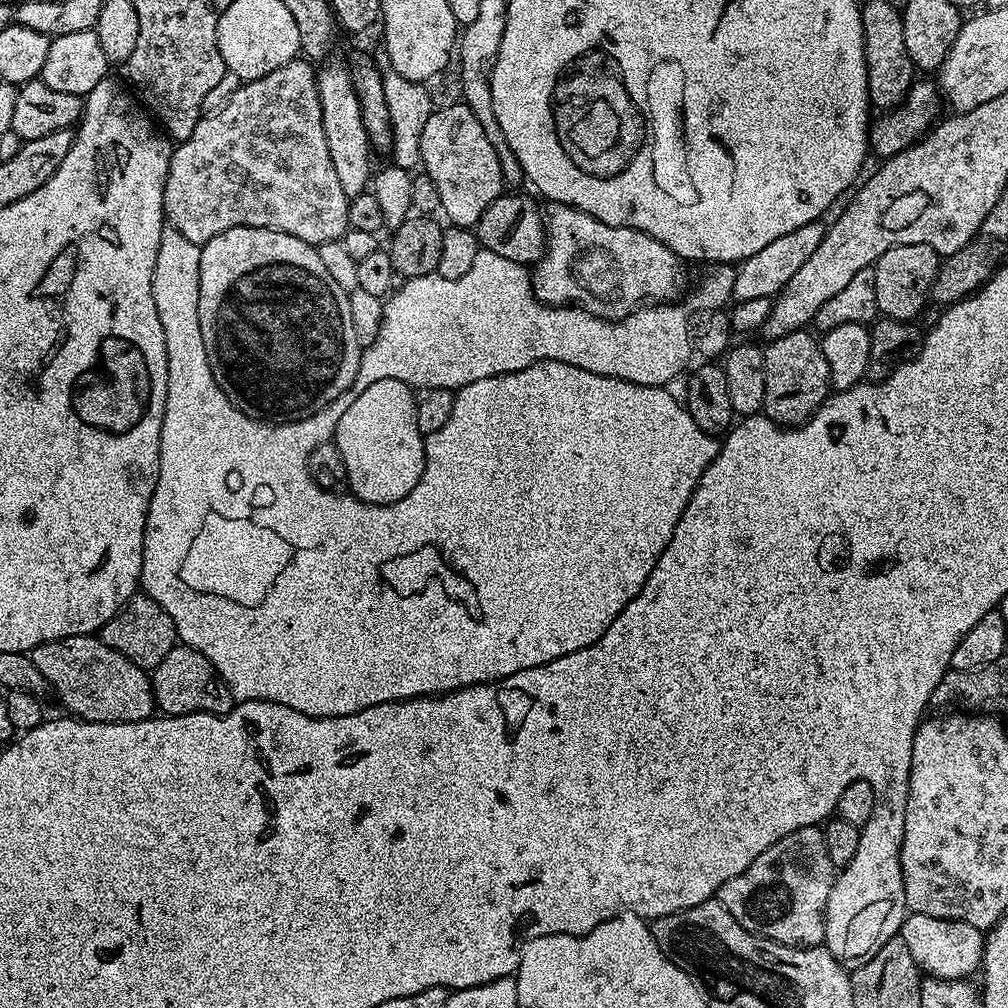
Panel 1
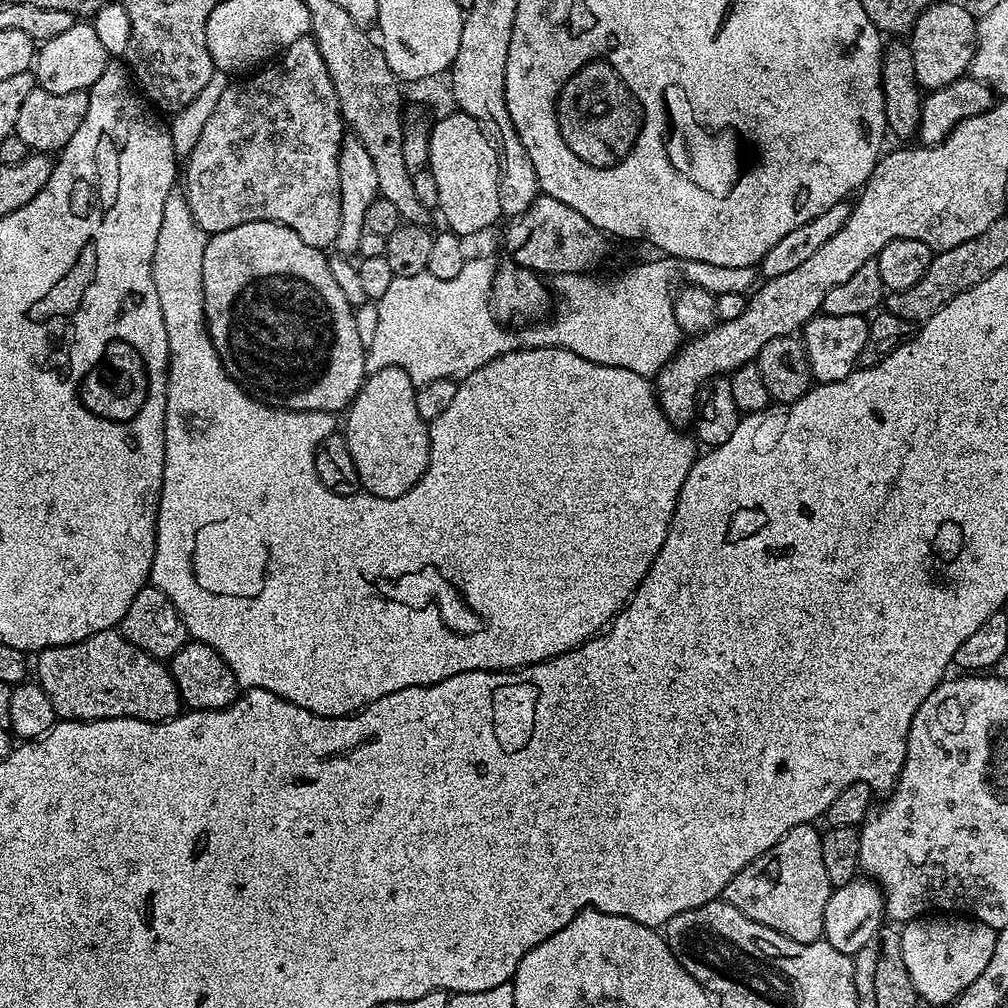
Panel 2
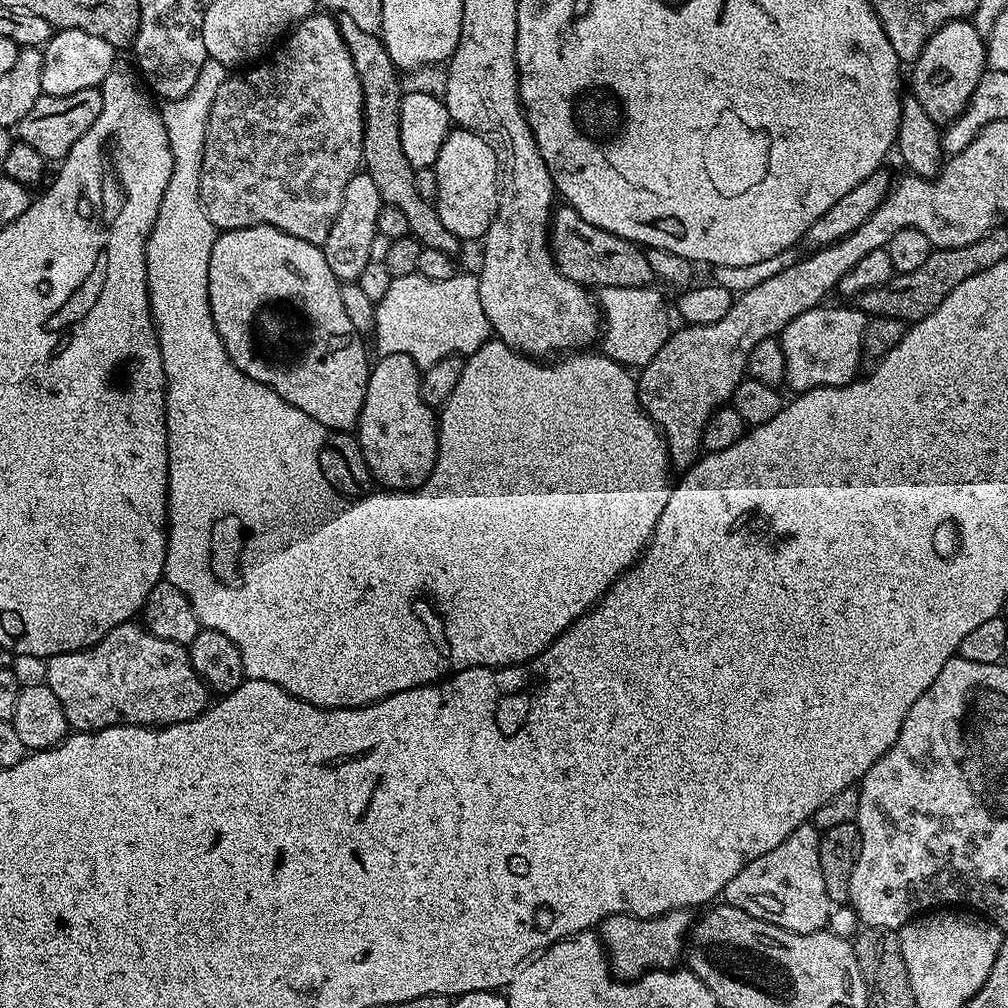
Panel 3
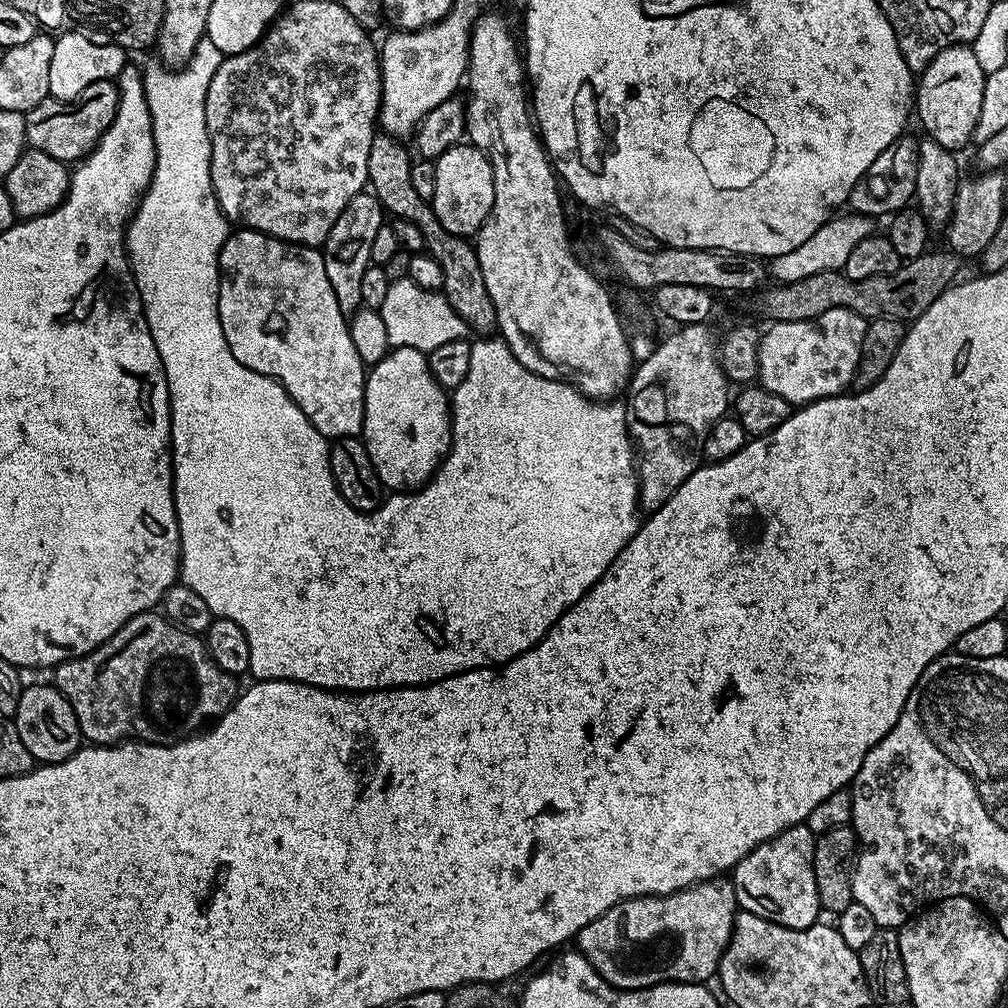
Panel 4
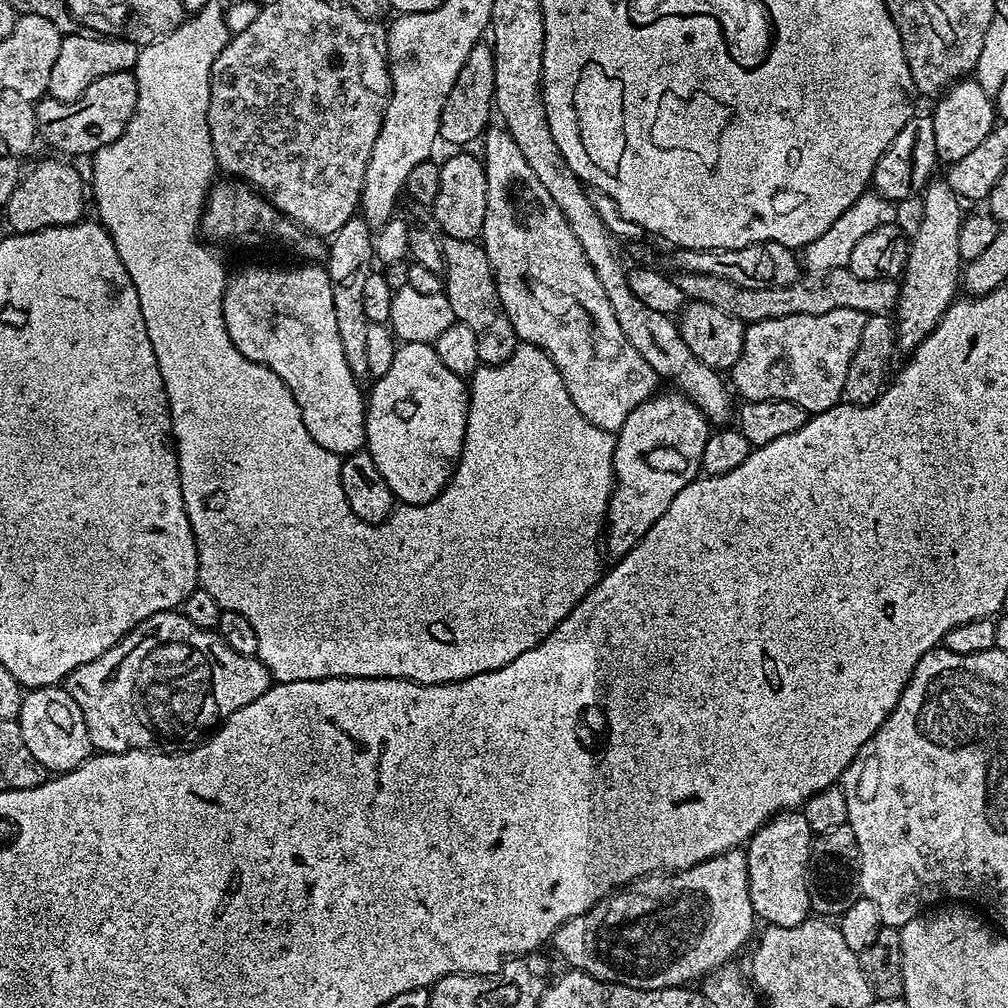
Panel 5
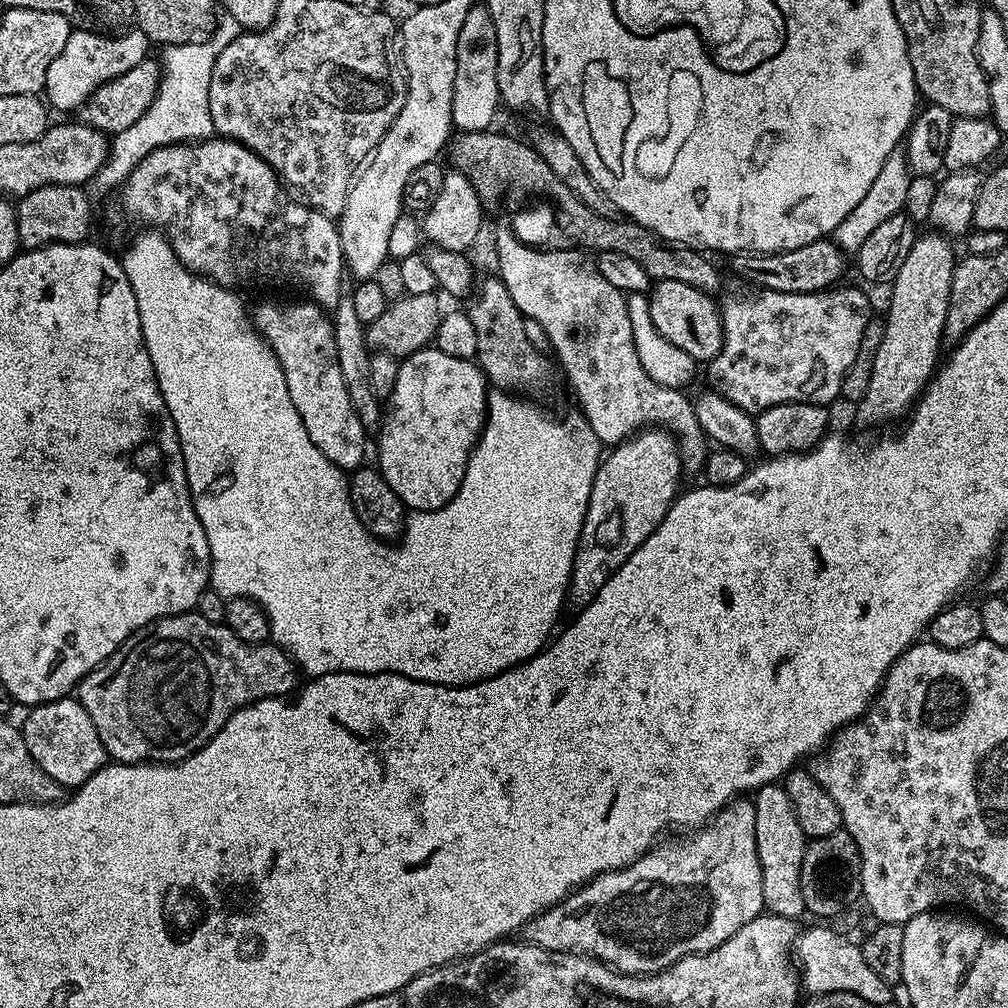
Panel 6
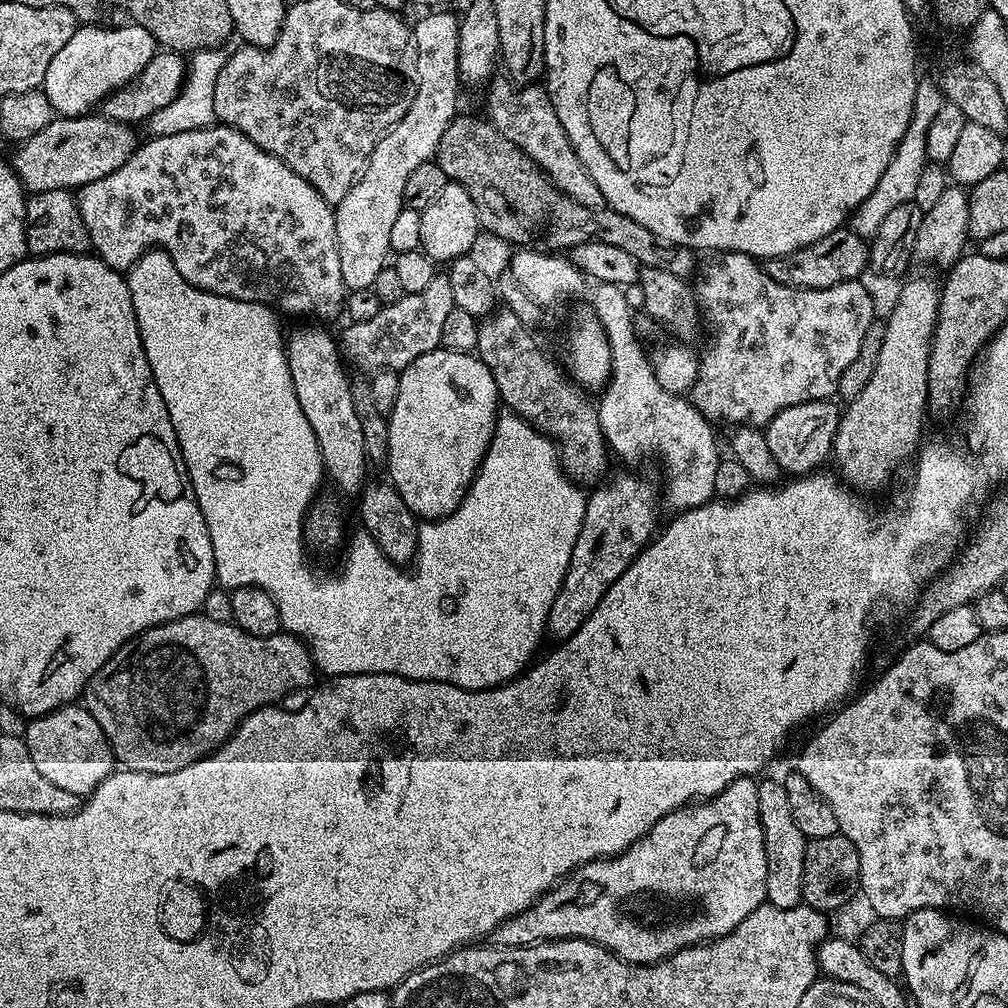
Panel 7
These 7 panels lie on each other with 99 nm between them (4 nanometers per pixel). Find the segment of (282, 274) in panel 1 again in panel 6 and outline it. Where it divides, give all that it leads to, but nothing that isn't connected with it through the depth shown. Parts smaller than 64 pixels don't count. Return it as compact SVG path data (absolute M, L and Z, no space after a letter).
M292 299L296 300L260 304L250 318L260 336L272 347L286 374L290 402L294 402L294 410L298 410L310 442L314 442L334 466L355 470L365 463L366 433L362 422L358 422L358 414L354 414L354 406L350 406L350 394L346 394L346 382L342 382L342 370L338 370L329 313L307 299Z

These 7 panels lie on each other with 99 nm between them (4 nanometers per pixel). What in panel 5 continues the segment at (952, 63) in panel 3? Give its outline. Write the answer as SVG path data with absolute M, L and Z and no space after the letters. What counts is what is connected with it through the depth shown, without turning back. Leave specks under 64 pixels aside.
M965 78L951 84L935 104L936 109L930 112L934 122L934 146L937 161L944 166L958 162L958 158L966 158L966 154L973 152L998 123L993 97L976 78Z

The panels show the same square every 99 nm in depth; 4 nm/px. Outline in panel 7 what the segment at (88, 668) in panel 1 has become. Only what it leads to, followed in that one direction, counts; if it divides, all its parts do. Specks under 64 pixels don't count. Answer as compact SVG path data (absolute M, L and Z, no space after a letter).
M193 614L159 624L157 628L152 628L143 636L127 640L112 656L112 659L106 662L106 666L102 666L102 670L98 670L98 674L94 674L94 678L88 683L87 689L83 693L82 700L88 713L94 718L94 722L98 722L98 726L102 726L102 734L106 734L108 743L112 745L112 754L117 765L123 766L130 772L170 774L203 760L205 756L211 756L220 745L228 743L232 733L239 728L240 723L250 713L256 712L260 708L279 705L283 701L280 700L283 696L288 696L291 692L298 691L299 688L309 687L308 689L311 689L317 683L316 676L318 677L316 661L312 659L312 653L301 637L283 630L275 632L273 636L255 636L242 630L235 622L230 624L214 622L202 614Z

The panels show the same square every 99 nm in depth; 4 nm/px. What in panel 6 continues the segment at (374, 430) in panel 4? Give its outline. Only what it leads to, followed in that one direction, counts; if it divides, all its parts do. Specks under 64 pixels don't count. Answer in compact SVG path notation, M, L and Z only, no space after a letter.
M435 346L419 348L414 354L400 360L398 382L386 401L386 411L378 433L380 439L380 473L390 482L390 490L398 494L405 509L417 512L438 510L458 494L466 474L472 447L480 439L488 410L490 385L480 371L480 365L462 358L450 358Z

